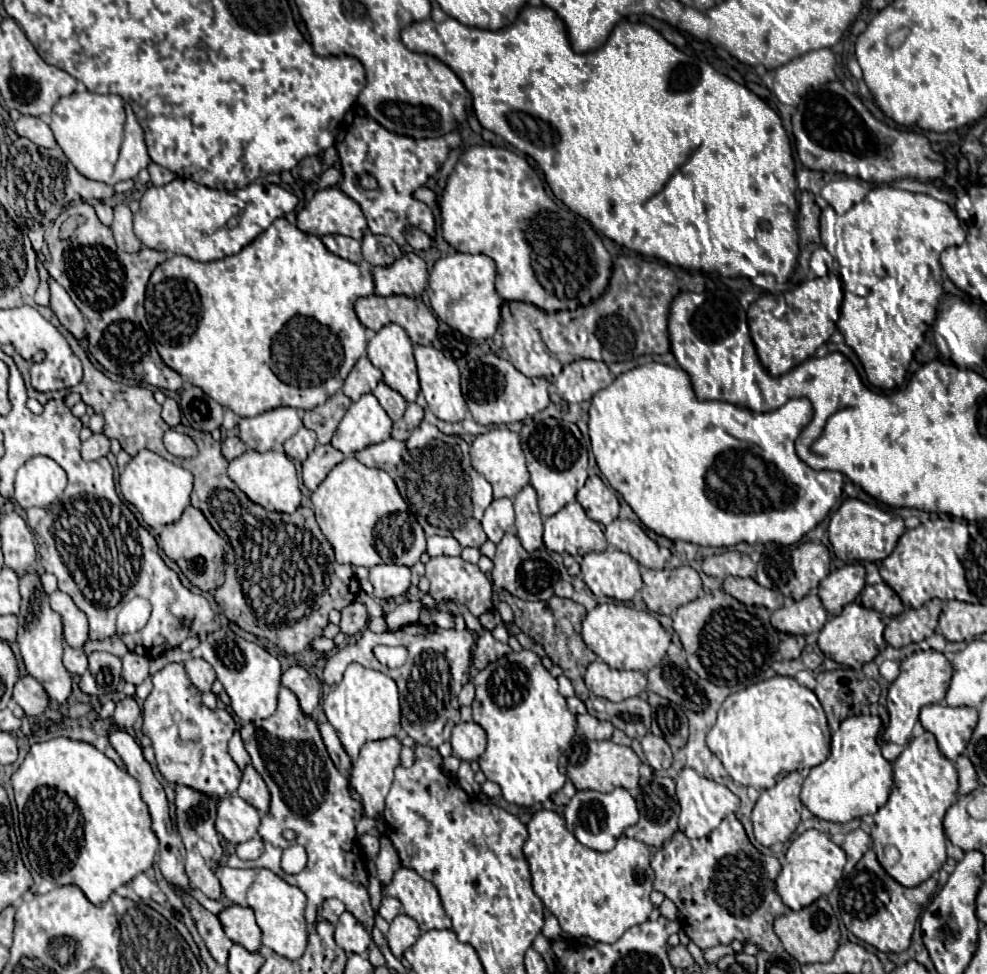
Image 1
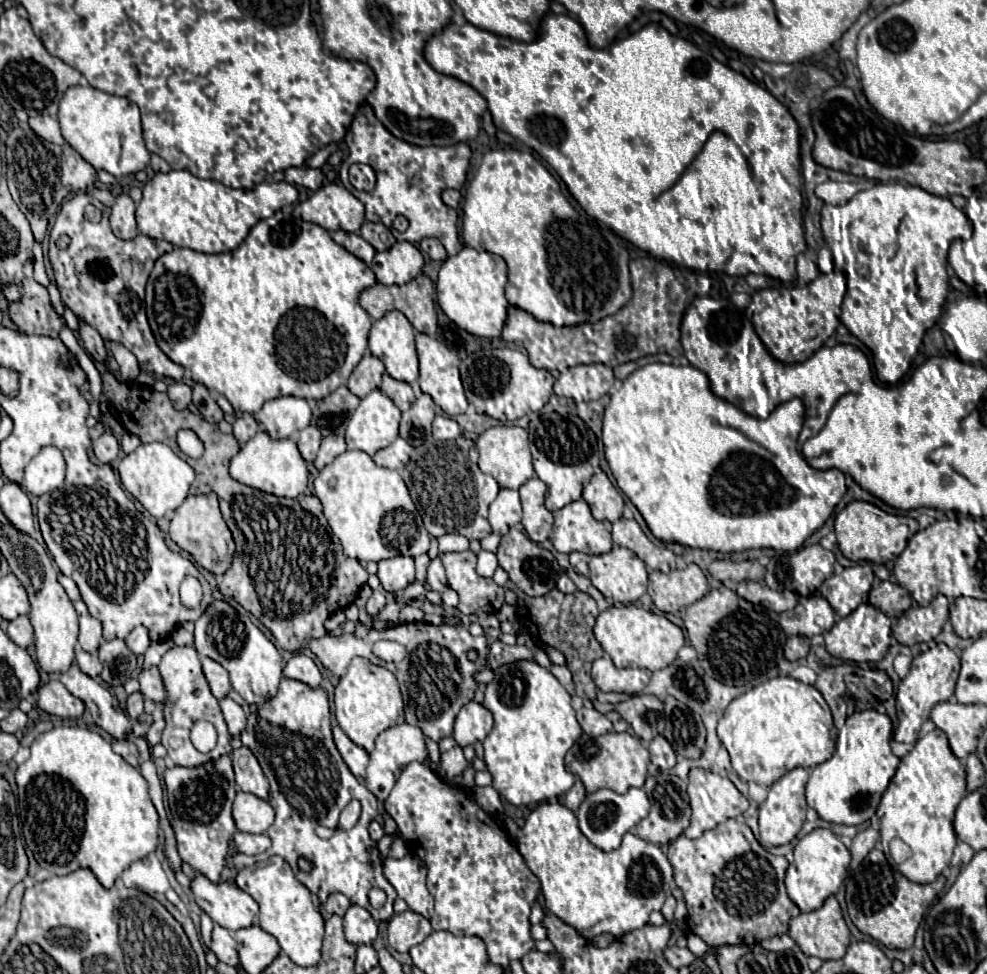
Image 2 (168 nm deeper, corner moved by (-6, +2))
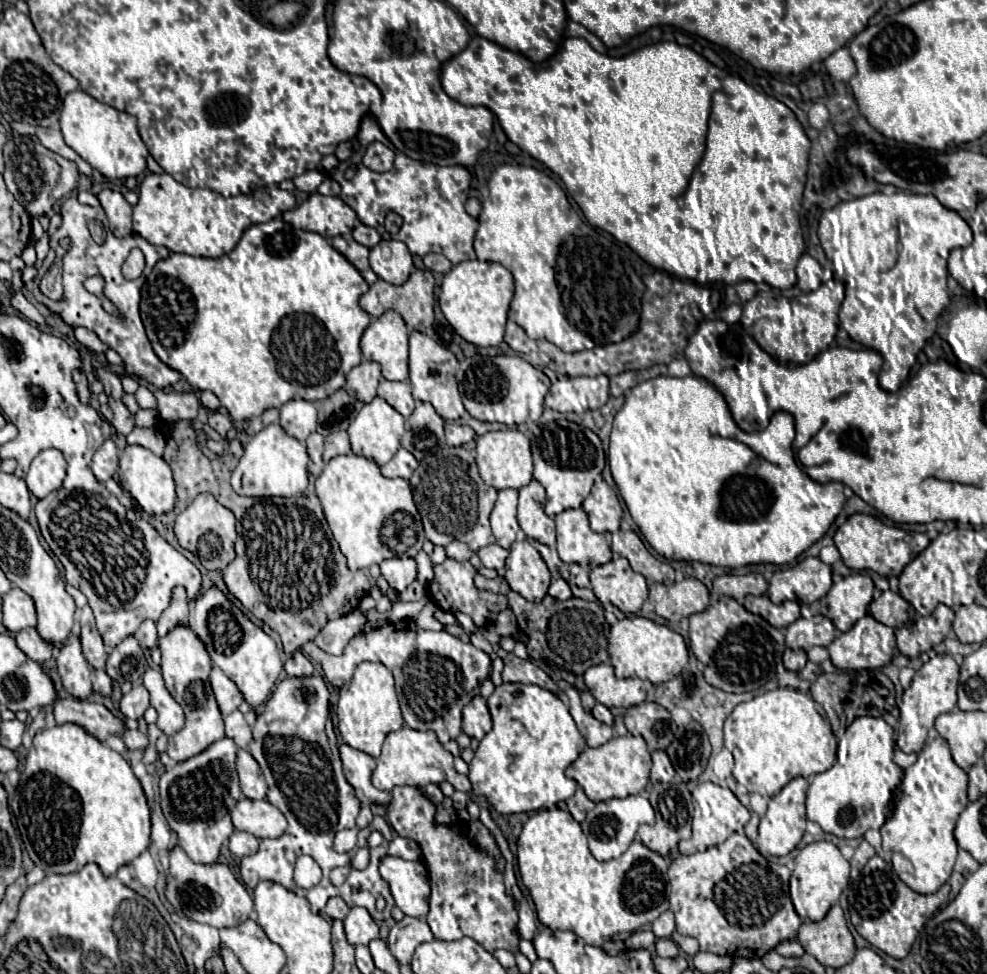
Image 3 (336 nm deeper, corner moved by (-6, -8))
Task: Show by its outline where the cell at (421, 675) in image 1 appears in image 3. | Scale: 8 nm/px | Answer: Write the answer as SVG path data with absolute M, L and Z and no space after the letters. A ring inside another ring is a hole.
M407 619L397 625L387 623L361 637L353 637L341 655L321 651L313 641L305 643L301 653L323 667L325 679L333 689L339 689L349 681L361 661L383 663L395 675L405 725L417 731L435 731L439 743L457 739L461 733L461 709L473 699L475 689L491 673L491 659L485 651L449 635L447 631L419 629Z

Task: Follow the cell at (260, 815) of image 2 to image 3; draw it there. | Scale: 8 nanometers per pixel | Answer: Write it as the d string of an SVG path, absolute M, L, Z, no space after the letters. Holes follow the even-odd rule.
M241 799L237 807L231 811L231 819L235 829L247 831L257 839L279 837L287 827L283 813L265 799L263 801Z

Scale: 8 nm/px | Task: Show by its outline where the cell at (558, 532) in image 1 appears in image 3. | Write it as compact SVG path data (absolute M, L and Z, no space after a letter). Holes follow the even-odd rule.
M567 509L555 517L555 523L557 553L563 562L597 567L597 565L603 565L611 559L611 534L591 531L583 509Z

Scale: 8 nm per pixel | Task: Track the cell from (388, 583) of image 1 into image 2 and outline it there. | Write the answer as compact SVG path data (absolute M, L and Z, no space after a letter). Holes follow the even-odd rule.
M391 557L379 561L377 577L389 593L397 593L415 581L415 563L413 557Z

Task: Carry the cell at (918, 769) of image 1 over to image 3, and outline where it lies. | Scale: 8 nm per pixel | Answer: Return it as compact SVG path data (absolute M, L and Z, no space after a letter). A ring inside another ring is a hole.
M943 737L929 741L917 755L917 761L905 769L901 785L891 801L891 815L880 829L887 857L903 853L915 871L897 873L917 893L935 893L951 875L957 859L957 841L953 829L959 813L967 807L967 773L957 767Z

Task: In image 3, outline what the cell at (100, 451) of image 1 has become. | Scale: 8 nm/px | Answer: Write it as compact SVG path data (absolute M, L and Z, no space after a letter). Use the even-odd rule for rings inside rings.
M107 439L97 453L93 455L93 463L91 463L91 471L99 481L107 481L109 477L113 477L119 469L119 455L117 455L117 447L111 439Z

